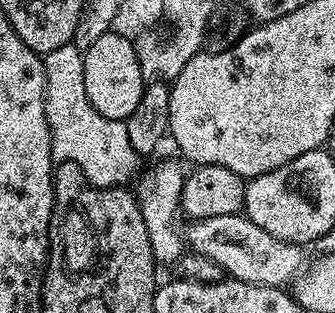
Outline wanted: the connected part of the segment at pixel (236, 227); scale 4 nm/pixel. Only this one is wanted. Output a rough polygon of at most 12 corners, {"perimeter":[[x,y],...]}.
{"perimeter":[[244,213],[190,221],[188,249],[230,278],[281,288],[302,247]]}

